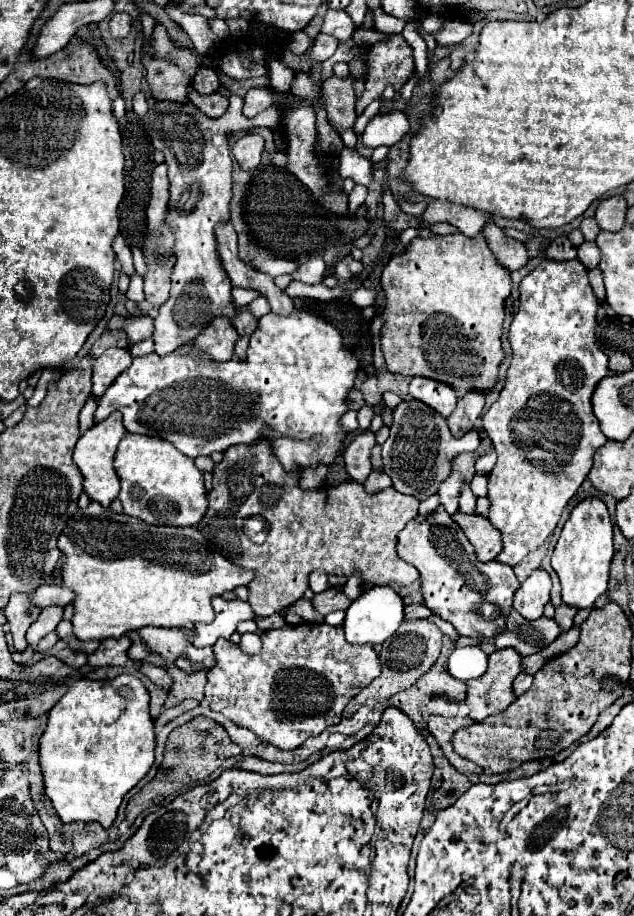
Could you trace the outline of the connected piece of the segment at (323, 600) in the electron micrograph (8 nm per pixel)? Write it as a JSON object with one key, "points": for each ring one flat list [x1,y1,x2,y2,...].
{"points":[[336,588,314,594,314,598,312,598,314,610,322,616,326,616,328,612,334,612,334,610,344,610,344,608,348,608,348,604,350,604,350,600,342,594,342,590,336,590]]}

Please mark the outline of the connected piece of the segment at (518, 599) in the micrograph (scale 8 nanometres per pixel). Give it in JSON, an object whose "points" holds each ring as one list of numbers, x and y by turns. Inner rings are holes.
{"points":[[542,568,534,570,514,594,514,610,526,616,526,620,536,620,542,616,544,606,550,600,552,580,550,574]]}

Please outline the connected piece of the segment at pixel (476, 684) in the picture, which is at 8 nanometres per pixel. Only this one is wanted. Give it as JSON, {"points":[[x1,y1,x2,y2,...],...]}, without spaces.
{"points":[[514,648,496,650,488,656,488,670,466,682,466,706,474,722,506,710,516,696,512,696,512,682,520,674,522,656]]}

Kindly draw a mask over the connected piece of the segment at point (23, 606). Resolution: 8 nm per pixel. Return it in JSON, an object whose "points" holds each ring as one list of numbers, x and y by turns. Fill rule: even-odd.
{"points":[[12,594,10,602,6,604,6,608,2,610,8,626,10,626,10,634,12,634,12,644,18,652,22,652,28,642,26,642,26,630,28,626,38,618,40,610,32,608,32,604,28,604,28,594]]}

